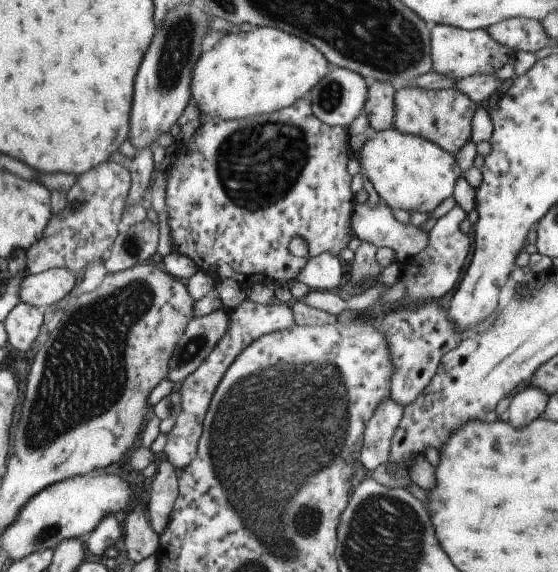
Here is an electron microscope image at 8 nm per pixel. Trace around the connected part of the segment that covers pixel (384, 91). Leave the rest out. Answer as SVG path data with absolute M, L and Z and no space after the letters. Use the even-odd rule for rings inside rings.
M374 81L367 87L362 112L368 118L369 131L388 130L393 126L394 86L387 82Z

